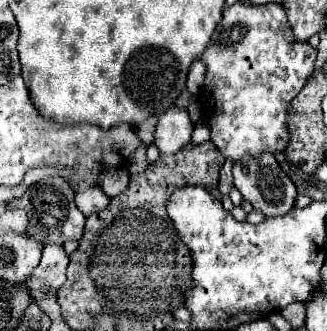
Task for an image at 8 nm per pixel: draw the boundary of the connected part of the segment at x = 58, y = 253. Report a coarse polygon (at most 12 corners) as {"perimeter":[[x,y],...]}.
{"perimeter":[[46,245],[28,283],[32,297],[64,285],[70,255]]}

